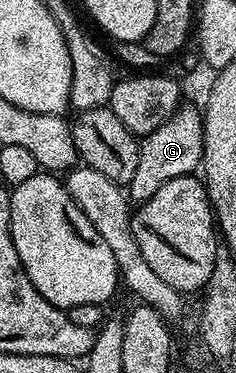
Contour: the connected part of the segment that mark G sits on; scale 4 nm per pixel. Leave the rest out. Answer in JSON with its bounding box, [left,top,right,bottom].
[126,106,204,202]

